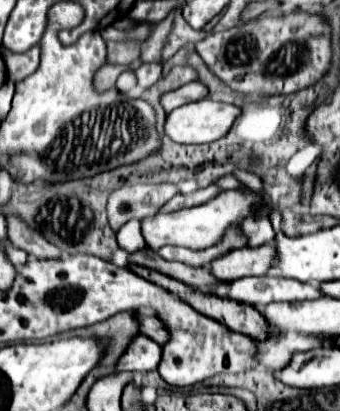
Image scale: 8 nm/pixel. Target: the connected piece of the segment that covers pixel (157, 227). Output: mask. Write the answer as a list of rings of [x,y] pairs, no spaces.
[[[249,187],[227,189],[197,207],[181,209],[181,211],[167,213],[167,215],[155,215],[151,219],[143,219],[143,237],[153,251],[159,251],[165,245],[177,245],[177,247],[201,251],[201,249],[221,243],[231,225],[239,225],[243,219],[247,219],[251,215],[255,215],[255,217],[271,215],[271,207],[265,203],[261,193],[251,191]]]

